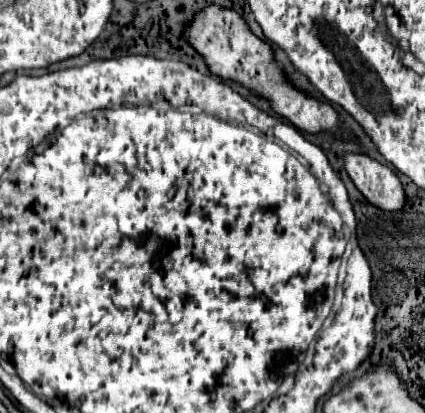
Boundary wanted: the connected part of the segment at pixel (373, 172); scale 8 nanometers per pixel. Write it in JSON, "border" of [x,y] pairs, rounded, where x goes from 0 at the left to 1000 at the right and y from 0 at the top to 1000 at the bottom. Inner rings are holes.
{"border":[[[809,373],[809,407],[838,455],[866,479],[871,494],[927,513],[955,489],[936,426],[904,397],[861,373]]]}

